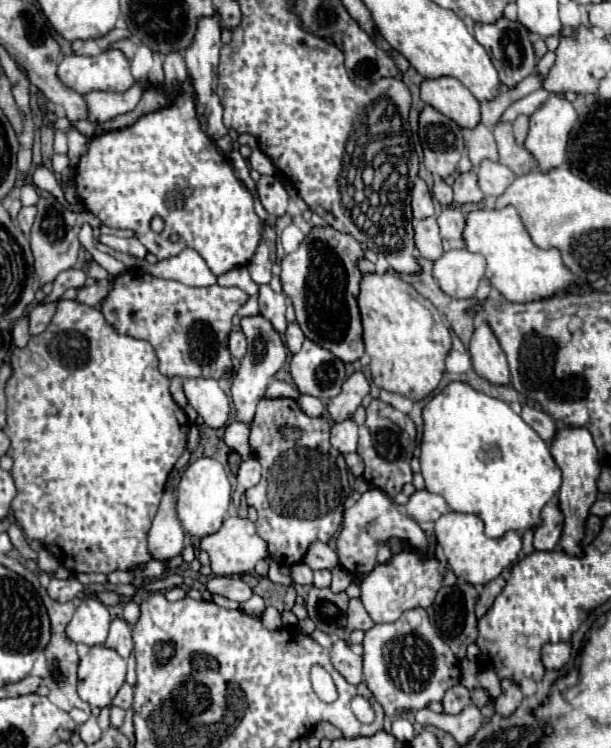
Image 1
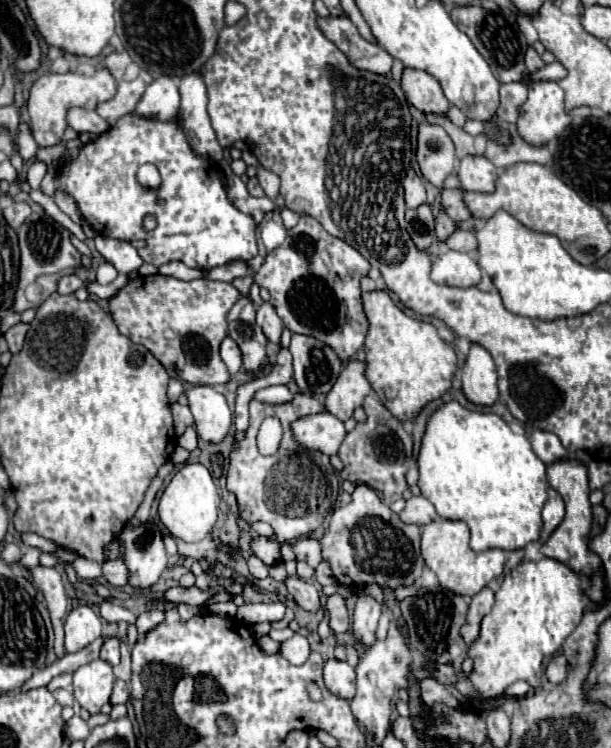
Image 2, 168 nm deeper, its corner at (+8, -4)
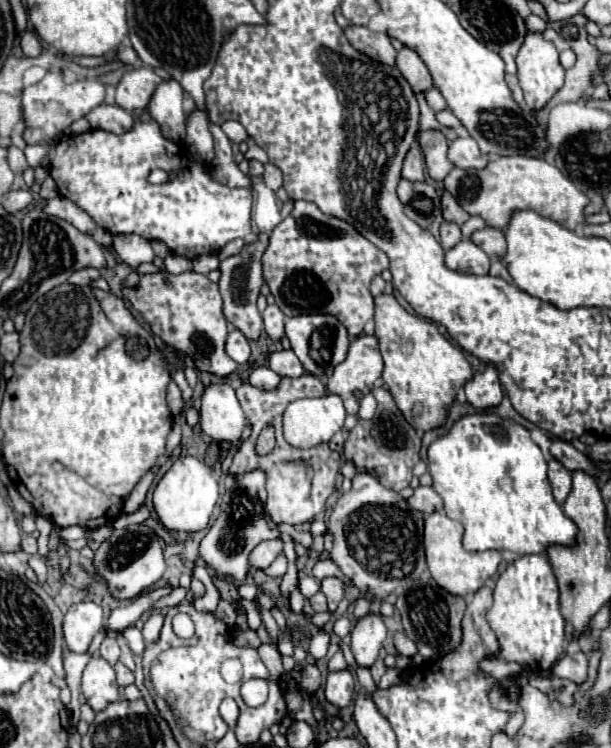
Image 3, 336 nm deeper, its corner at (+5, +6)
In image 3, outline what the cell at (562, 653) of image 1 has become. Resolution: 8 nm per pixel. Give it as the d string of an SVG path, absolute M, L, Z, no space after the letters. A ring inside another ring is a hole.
M583 652L563 656L553 668L553 674L559 678L573 680L575 684L583 684L587 680L587 656Z

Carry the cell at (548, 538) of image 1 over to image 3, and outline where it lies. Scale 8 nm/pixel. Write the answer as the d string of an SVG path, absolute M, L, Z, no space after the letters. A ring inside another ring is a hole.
M555 458L549 460L549 482L553 488L553 496L559 504L565 502L567 494L571 492L571 472Z

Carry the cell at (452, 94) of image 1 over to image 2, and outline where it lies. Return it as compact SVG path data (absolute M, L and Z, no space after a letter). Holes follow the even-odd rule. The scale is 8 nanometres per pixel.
M406 68L402 74L402 90L406 92L408 102L424 114L446 114L450 104L444 96L440 82L420 70Z

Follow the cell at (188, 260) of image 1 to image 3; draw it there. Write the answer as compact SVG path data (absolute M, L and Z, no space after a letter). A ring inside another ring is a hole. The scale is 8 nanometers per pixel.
M167 254L167 258L165 258L165 270L169 274L189 272L191 270L191 260L183 258L183 256L177 256L177 254Z

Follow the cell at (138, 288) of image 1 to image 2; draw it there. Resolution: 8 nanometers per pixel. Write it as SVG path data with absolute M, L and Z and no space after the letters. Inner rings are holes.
M154 274L130 278L128 284L118 294L114 294L114 298L110 298L110 314L120 334L128 336L134 344L142 344L144 348L148 348L164 368L176 370L180 380L188 384L226 384L230 380L230 374L220 358L218 348L228 334L226 316L236 300L240 300L240 292L230 282L220 284L206 278L182 282L176 278Z

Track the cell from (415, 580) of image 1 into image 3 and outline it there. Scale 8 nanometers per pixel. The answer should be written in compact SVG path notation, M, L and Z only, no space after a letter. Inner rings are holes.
M369 614L355 624L351 632L351 652L355 656L357 666L371 668L375 664L385 636L387 636L387 628L381 616Z

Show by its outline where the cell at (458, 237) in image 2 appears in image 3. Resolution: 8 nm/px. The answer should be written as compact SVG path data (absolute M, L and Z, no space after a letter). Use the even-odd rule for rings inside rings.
M483 228L483 230L477 230L471 240L483 248L489 256L497 256L497 258L503 258L505 250L507 250L507 242L503 238L503 230L497 230L497 228Z

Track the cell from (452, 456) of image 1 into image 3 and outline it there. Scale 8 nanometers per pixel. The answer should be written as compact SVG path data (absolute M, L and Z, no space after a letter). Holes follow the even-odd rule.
M477 412L459 418L447 436L429 446L429 472L433 476L433 490L445 502L445 514L459 520L465 528L465 550L509 550L519 556L541 554L549 546L573 546L577 526L567 518L555 502L547 480L547 460L539 446L531 440L529 430L521 424L499 418L491 412Z

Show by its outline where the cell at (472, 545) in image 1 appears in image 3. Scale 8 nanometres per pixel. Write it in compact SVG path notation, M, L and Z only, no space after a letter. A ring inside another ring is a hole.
M433 512L431 516L425 518L425 534L423 534L423 544L425 544L425 556L427 556L427 568L435 582L443 586L449 594L459 594L467 596L477 592L487 578L491 578L501 562L501 554L497 550L487 550L487 552L467 552L461 544L463 538L463 524L457 520L451 520L443 512Z

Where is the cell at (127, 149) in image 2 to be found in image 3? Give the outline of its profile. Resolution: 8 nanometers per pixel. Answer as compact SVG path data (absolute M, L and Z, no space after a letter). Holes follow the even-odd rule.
M135 120L135 128L121 136L105 130L89 130L79 136L63 136L53 148L49 174L55 180L59 194L81 206L107 232L139 234L147 240L161 240L173 254L185 256L189 260L203 254L217 254L227 242L245 238L251 232L251 190L229 188L215 182L203 164L189 160L179 144L167 140L161 134L161 128L155 120ZM155 168L171 172L171 180L167 184L151 184L147 178Z

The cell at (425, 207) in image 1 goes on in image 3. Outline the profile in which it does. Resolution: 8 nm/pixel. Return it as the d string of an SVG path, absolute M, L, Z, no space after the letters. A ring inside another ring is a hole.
M413 144L407 152L407 158L403 162L403 178L415 182L415 180L423 180L425 178L425 162L423 162L423 152L419 148L419 144Z

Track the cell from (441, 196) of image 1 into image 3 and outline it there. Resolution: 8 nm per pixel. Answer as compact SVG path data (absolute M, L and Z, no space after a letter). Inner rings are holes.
M443 222L441 224L441 246L445 250L451 250L457 242L461 242L461 228L457 224Z

